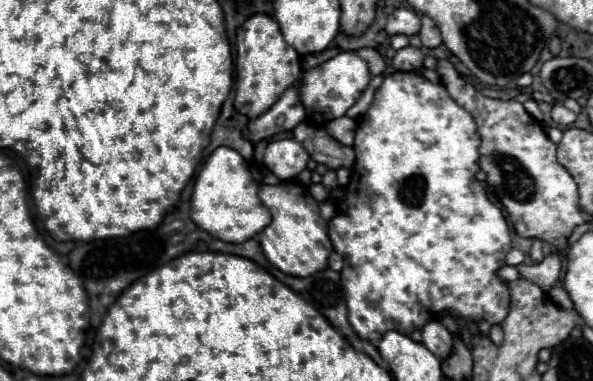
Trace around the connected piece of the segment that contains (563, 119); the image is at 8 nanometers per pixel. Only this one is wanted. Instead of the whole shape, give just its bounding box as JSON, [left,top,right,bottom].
[550,104,576,126]

